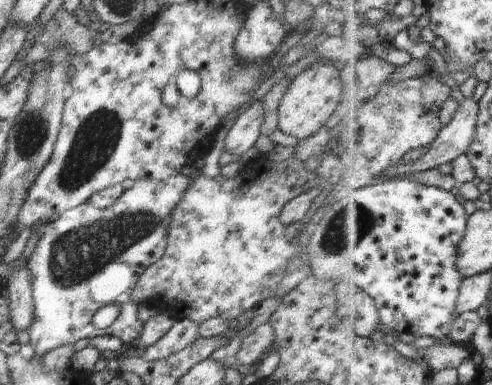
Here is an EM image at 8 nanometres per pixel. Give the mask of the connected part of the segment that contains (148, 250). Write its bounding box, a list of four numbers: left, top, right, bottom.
[26,174,191,357]

